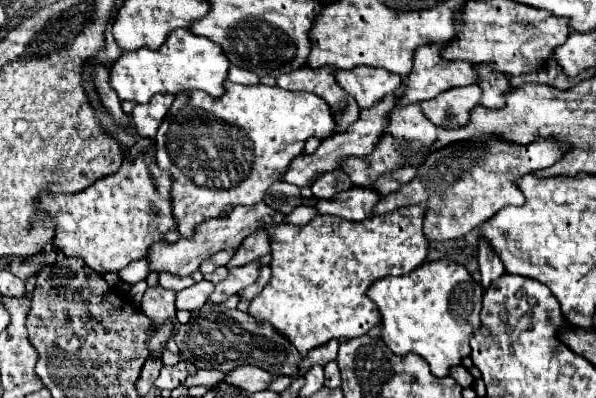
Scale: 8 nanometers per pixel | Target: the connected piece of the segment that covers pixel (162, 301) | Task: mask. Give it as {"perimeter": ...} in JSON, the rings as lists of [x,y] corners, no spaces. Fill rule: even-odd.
{"perimeter":[[[161,284],[147,288],[141,300],[141,312],[145,316],[151,318],[153,326],[163,326],[163,324],[171,324],[173,326],[173,334],[171,338],[177,336],[177,330],[181,328],[181,322],[177,320],[177,310],[175,310],[175,296],[177,292],[173,290],[165,290]]]}

